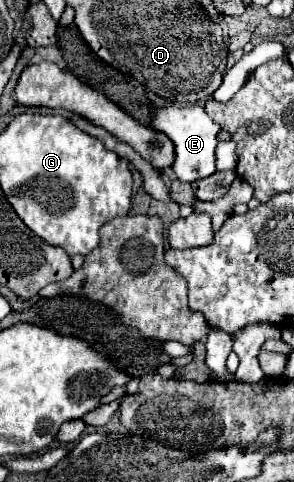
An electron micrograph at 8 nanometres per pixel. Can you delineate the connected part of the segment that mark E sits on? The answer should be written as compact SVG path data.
M188 104L188 106L156 106L154 108L154 120L152 120L152 128L156 128L158 132L164 132L172 144L174 144L174 158L176 162L172 162L172 170L176 172L180 182L196 182L200 178L206 178L210 174L216 172L216 136L222 130L206 112L202 106L198 104Z

